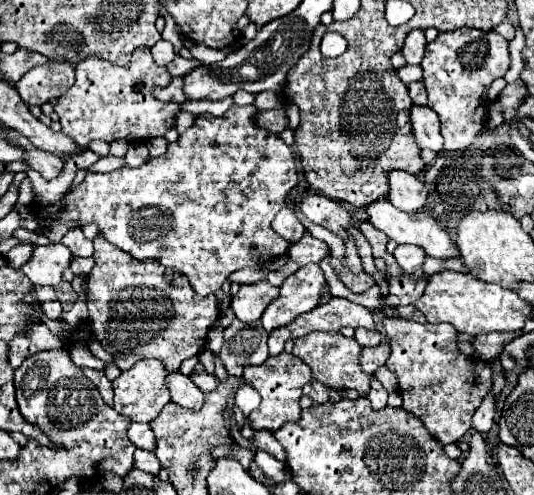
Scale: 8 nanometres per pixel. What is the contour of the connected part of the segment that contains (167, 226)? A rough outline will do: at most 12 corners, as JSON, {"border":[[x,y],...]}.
{"border":[[256,107],[196,117],[164,155],[88,173],[40,225],[94,221],[216,293],[290,243],[298,183]]}

